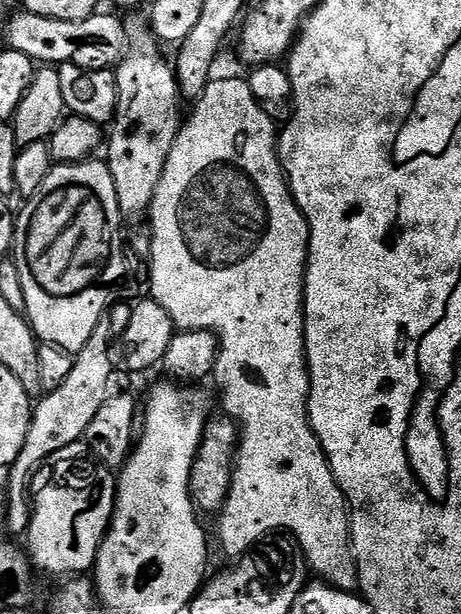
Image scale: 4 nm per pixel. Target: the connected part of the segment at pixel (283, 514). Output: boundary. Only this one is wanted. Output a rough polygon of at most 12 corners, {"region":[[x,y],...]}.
{"region":[[209,81],[150,207],[151,301],[220,340],[220,546],[358,586],[308,419],[308,222]]}

